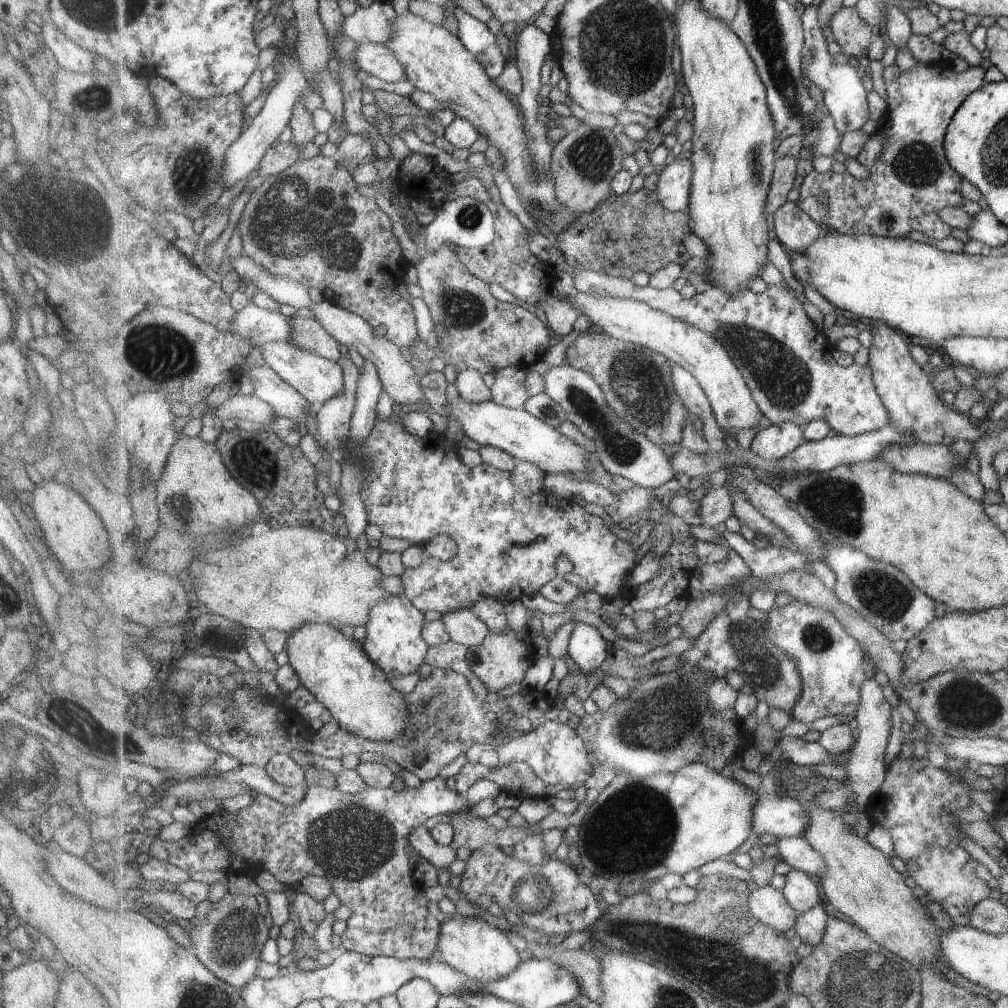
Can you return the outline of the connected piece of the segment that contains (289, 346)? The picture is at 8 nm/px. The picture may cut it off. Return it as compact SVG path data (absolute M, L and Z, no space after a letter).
M269 341L259 348L266 364L278 372L291 386L299 390L314 405L316 412L324 404L331 402L331 398L335 398L337 394L341 394L345 390L343 368L339 366L338 362L321 358L319 354L299 348L289 341Z

